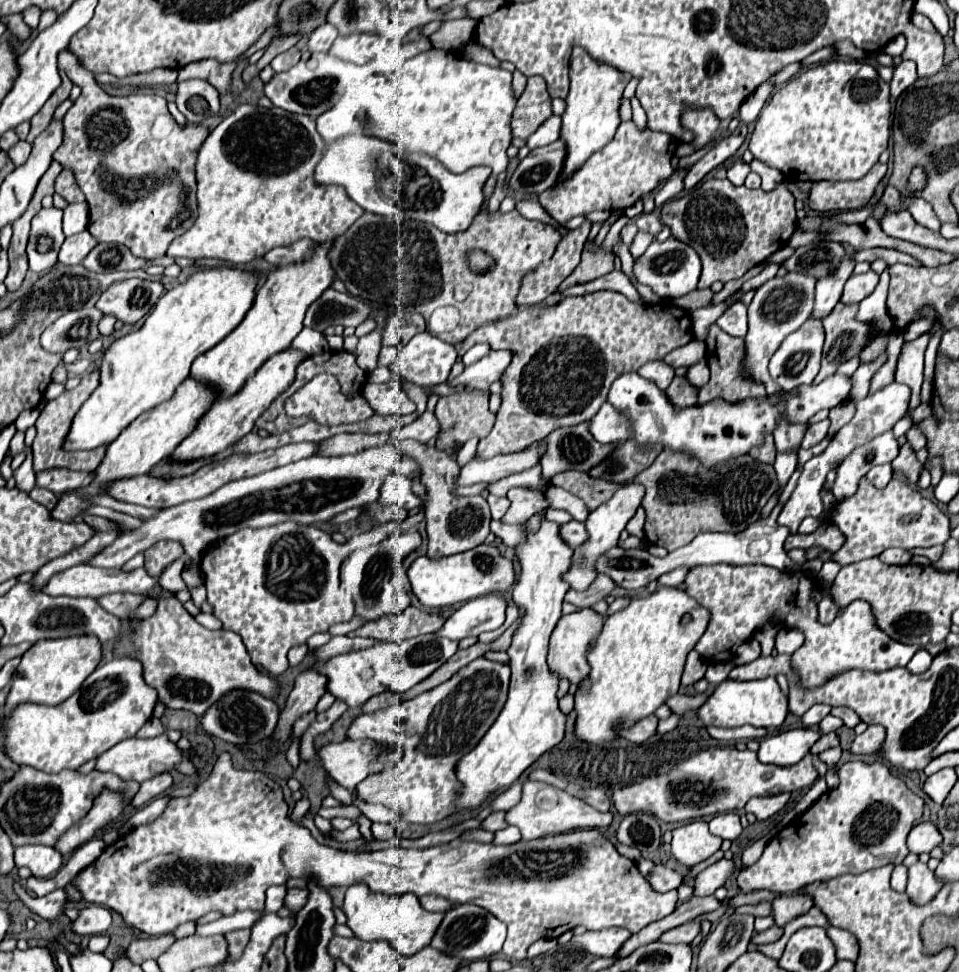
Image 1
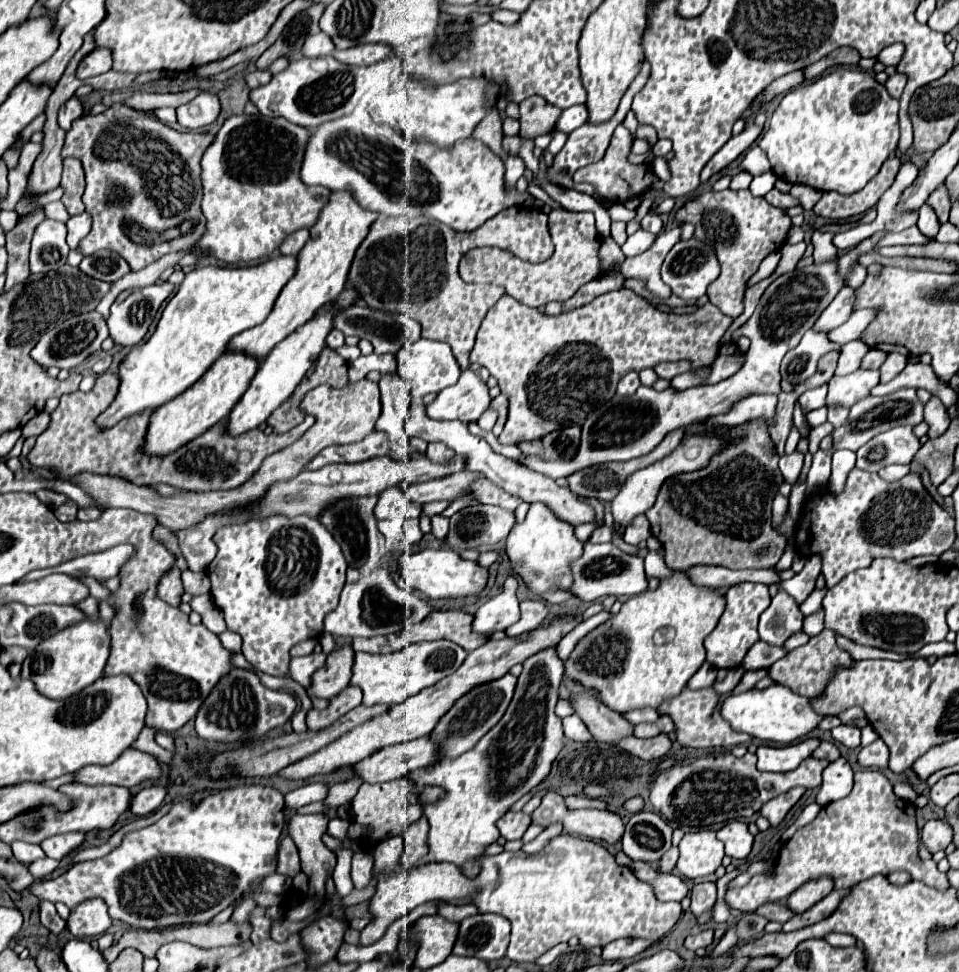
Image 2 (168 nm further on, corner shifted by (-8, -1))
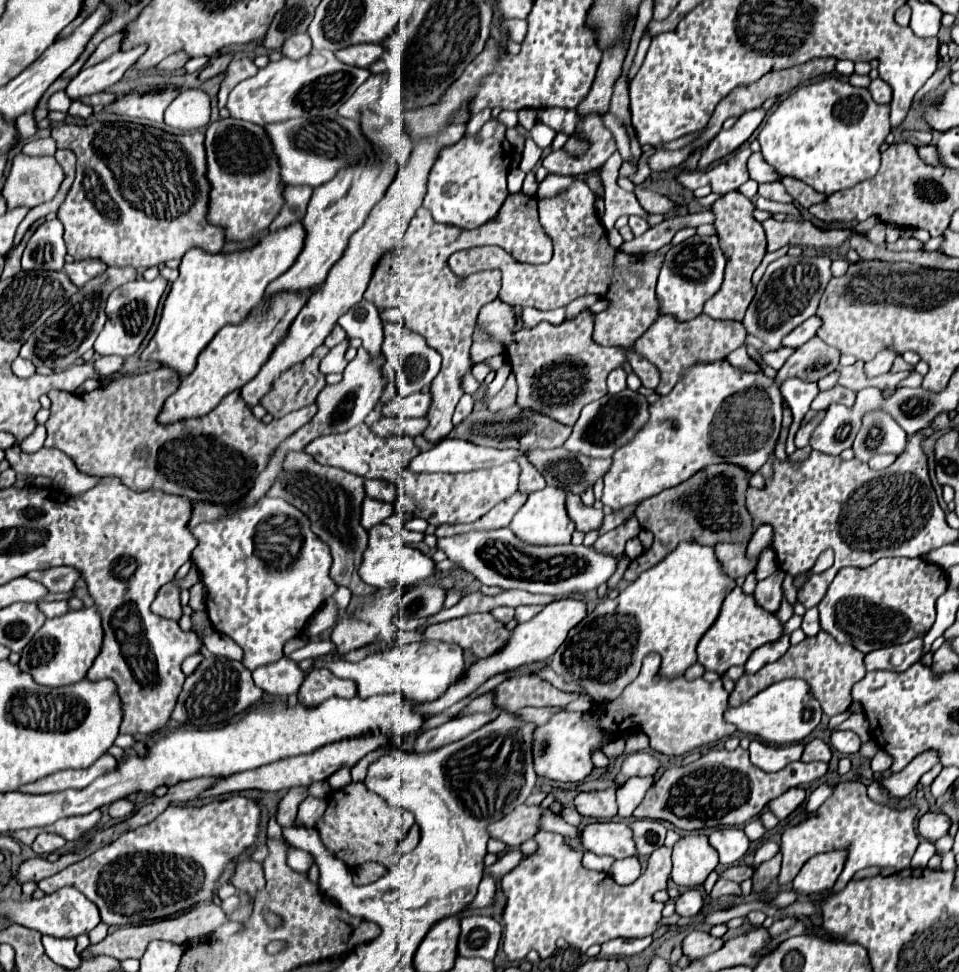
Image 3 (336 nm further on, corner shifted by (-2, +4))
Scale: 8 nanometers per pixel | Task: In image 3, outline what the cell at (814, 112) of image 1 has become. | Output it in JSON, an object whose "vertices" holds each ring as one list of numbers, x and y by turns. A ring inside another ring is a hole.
{"vertices":[[826,76,814,84,796,88,788,98,778,102,758,134,762,156,780,176,798,178,822,194,852,188,858,182,872,178,880,168,880,144,890,134,888,112,890,106,876,104,866,88,854,88,838,76]]}

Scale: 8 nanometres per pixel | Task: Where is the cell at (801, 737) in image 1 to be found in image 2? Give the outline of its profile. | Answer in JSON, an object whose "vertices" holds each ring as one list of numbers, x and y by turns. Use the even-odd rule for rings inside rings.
{"vertices":[[808,737,804,741,798,741,794,745,784,745,784,747,768,747,762,745,758,747,758,769,760,771,792,771,796,769,804,759,812,755,812,751,820,745,820,739]]}

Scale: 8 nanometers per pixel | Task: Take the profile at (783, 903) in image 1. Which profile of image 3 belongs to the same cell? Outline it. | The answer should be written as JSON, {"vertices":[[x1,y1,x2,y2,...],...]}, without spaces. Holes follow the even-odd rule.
{"vertices":[[832,850,810,858,802,866,800,874,794,878,794,890,800,896,808,896,808,894,822,894,824,890,832,888,844,868,846,856,848,856,846,850]]}

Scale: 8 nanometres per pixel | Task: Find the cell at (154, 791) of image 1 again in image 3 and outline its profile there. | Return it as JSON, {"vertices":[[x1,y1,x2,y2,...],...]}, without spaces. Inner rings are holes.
{"vertices":[[118,800,118,802,110,804,108,814,110,814,110,818,126,818,132,814,132,808,134,806,130,804,130,800]]}

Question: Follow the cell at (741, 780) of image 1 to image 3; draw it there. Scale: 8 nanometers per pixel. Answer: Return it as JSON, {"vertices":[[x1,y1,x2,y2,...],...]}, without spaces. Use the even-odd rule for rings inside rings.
{"vertices":[[722,748,710,749,700,760,686,764,686,766,674,766,666,770,646,792,640,806,634,810,632,818,648,818,648,820,666,820,674,824,678,830,694,832,704,828,720,828,720,826,744,826,752,818,760,816,764,806,774,800,778,794,796,788,806,786,814,780,820,780,828,770,828,764,824,762,792,762,780,772,768,774,760,768,756,768,748,760,748,750,736,748,732,752]]}

